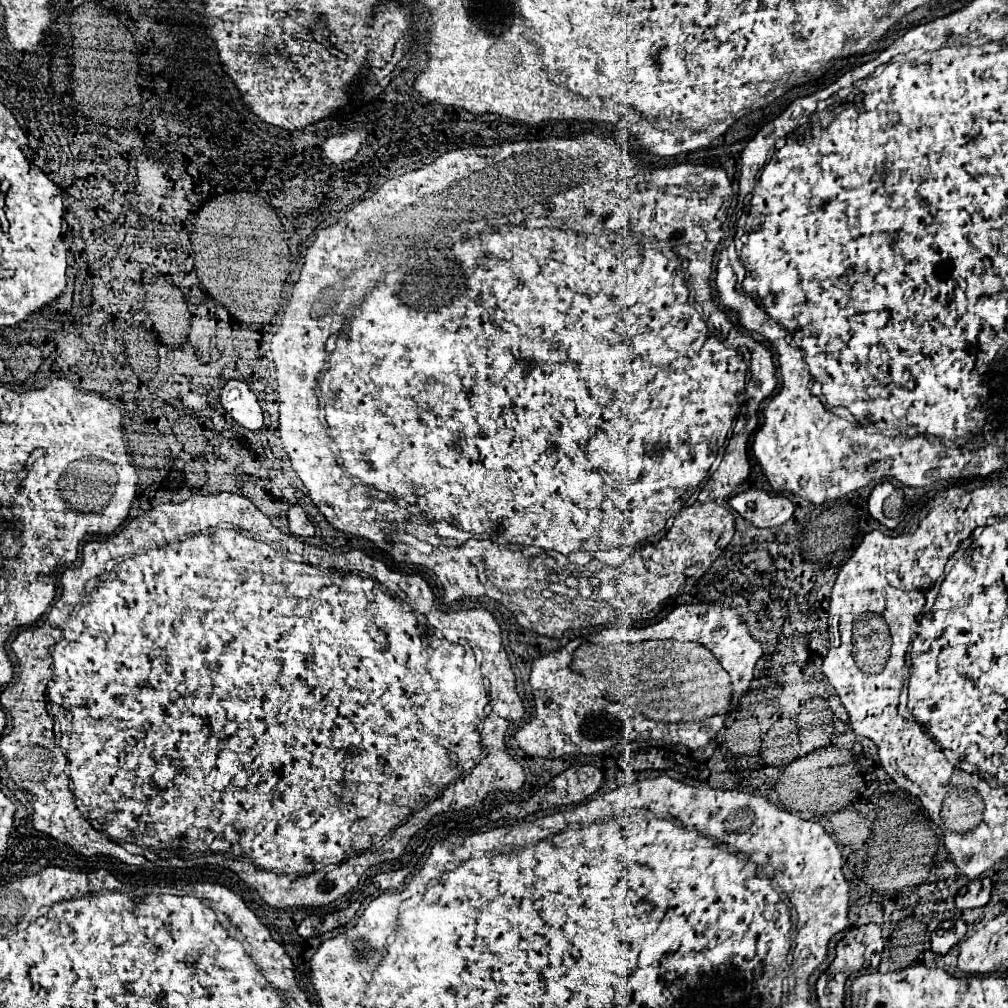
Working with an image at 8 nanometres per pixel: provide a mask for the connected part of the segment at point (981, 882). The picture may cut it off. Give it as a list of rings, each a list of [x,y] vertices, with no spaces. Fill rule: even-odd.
[[[977,879],[967,883],[955,897],[955,905],[959,909],[983,907],[991,897],[991,879]]]

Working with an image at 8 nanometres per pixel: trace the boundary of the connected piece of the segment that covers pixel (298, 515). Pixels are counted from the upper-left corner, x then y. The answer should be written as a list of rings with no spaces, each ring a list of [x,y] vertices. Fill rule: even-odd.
[[[293,505],[289,509],[287,521],[289,521],[291,535],[297,535],[297,537],[311,537],[313,535],[313,523],[309,521],[309,517],[305,515],[301,505]]]

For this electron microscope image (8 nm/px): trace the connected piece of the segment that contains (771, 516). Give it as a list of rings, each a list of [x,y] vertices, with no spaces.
[[[749,489],[729,499],[729,505],[755,527],[777,527],[793,515],[793,503],[783,495],[769,495],[761,489]]]

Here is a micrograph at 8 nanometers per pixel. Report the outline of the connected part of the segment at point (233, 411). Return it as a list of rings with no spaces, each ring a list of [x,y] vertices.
[[[231,379],[221,389],[221,405],[225,411],[245,429],[257,431],[263,427],[263,411],[249,385],[239,379]]]

